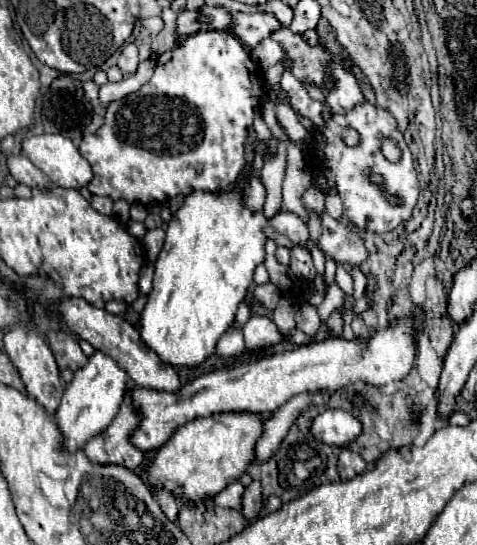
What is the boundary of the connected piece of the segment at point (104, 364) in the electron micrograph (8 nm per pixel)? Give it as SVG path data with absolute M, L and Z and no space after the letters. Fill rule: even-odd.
M94 351L88 363L74 373L72 383L66 385L62 403L56 411L56 423L64 435L64 447L76 451L86 445L86 441L108 427L108 423L116 417L120 403L126 395L126 385L130 383L128 373L106 353Z

